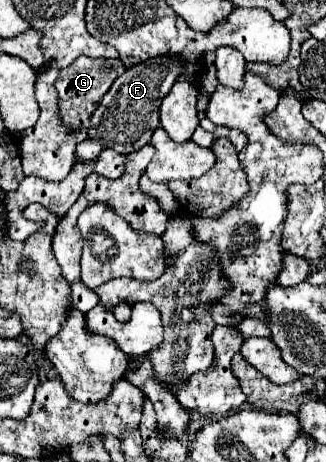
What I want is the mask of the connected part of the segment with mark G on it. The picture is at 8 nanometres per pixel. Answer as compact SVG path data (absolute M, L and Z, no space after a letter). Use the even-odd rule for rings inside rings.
M80 56L68 68L62 68L58 80L54 82L54 88L58 90L58 110L62 124L68 126L68 130L90 128L90 114L94 114L98 102L102 102L102 96L114 84L114 78L118 78L124 70L126 68L122 64L118 68L106 70L106 58L88 58L88 56Z

